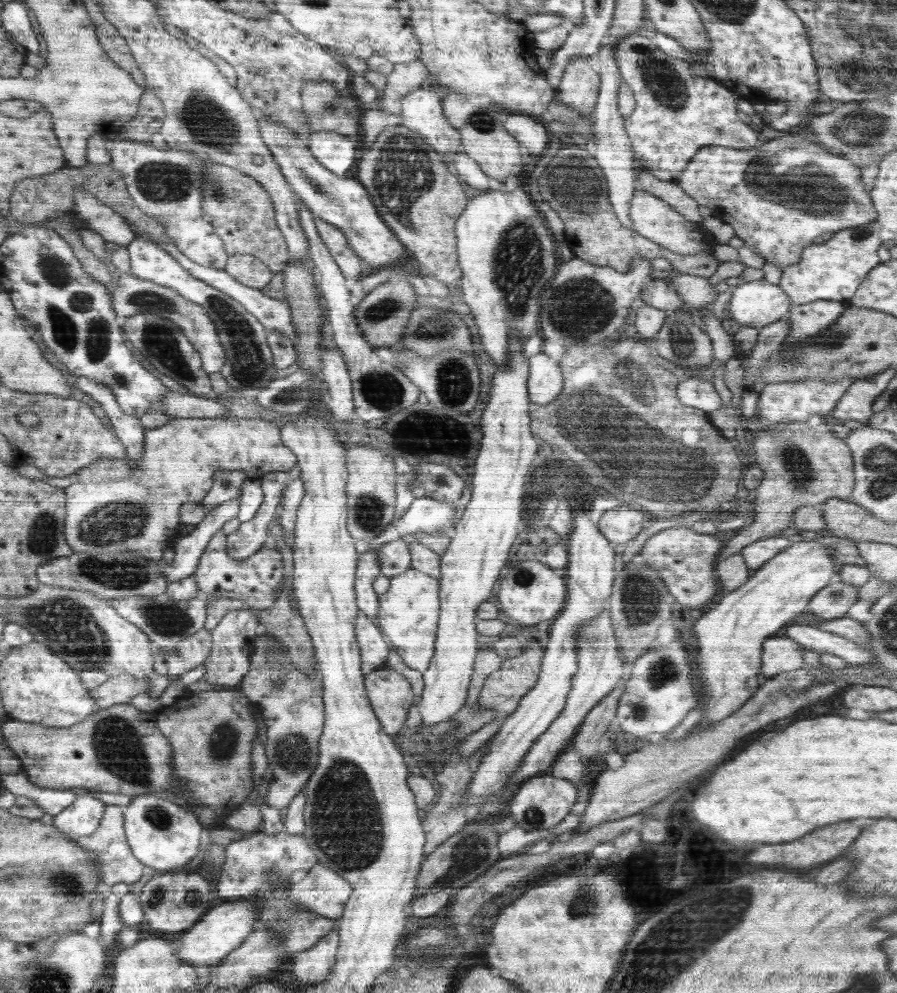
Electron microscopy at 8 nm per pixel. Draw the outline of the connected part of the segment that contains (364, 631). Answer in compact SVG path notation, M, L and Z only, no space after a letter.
M363 615L356 622L356 633L361 643L362 672L370 674L380 670L388 658L388 642L384 640L380 628Z

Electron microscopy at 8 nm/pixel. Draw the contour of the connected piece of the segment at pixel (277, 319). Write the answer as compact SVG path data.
M156 243L160 248L163 248L170 256L174 257L174 260L181 264L182 268L186 269L186 272L193 274L198 280L206 281L206 284L213 286L214 288L220 289L222 292L234 297L234 300L239 301L250 313L252 313L262 325L265 325L267 331L277 330L283 332L288 338L295 337L294 325L292 324L292 317L290 314L290 306L287 305L285 300L276 300L266 296L261 290L250 288L249 286L244 286L241 282L234 280L228 276L228 274L223 269L214 269L203 266L190 260L187 256L184 256L178 248L172 243Z

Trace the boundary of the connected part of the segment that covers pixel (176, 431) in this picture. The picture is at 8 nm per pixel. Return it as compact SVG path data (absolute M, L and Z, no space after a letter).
M235 416L229 417L214 417L214 418L170 418L170 420L163 426L146 429L144 431L144 446L143 455L140 460L130 462L130 469L132 469L132 477L130 479L122 479L118 481L106 481L100 484L96 483L78 483L66 487L66 500L70 500L70 520L65 520L66 523L66 537L65 540L70 540L70 549L74 548L73 552L85 552L89 555L120 555L126 553L136 553L139 557L144 557L146 560L153 560L154 562L162 562L162 552L164 546L168 542L176 542L182 538L182 531L180 530L181 512L185 504L201 503L203 499L213 488L213 478L217 472L226 472L231 470L240 470L246 474L249 480L262 479L266 474L274 472L286 472L294 468L297 464L296 455L287 447L281 439L280 428L273 422L262 420L260 417L247 419Z

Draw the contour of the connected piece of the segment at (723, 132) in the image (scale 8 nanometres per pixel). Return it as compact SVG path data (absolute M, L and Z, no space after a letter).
M630 34L614 50L620 76L631 89L635 109L624 119L633 158L649 166L658 180L676 181L683 168L702 147L758 147L756 131L743 122L736 103L744 96L734 94L716 80L694 74L686 61L666 55L648 37Z

